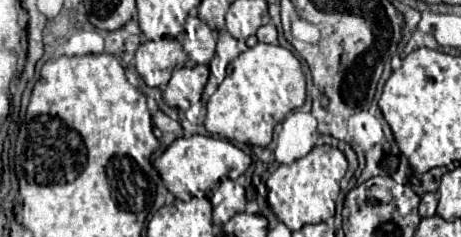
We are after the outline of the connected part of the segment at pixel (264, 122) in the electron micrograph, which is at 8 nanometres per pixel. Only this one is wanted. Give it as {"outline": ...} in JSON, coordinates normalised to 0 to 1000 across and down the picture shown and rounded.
{"outline":[[[557,181],[527,215],[449,435],[445,544],[497,595],[579,620],[597,527],[662,435],[662,308],[649,249],[610,190]]]}

